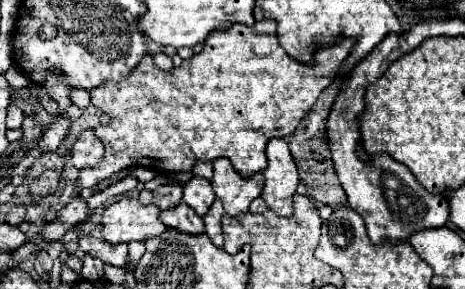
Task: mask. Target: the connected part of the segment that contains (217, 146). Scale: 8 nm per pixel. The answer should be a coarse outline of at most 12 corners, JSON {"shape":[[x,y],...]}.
{"shape":[[232,23],[172,71],[144,55],[90,91],[104,161],[262,171],[334,81],[354,39],[278,43]]}

